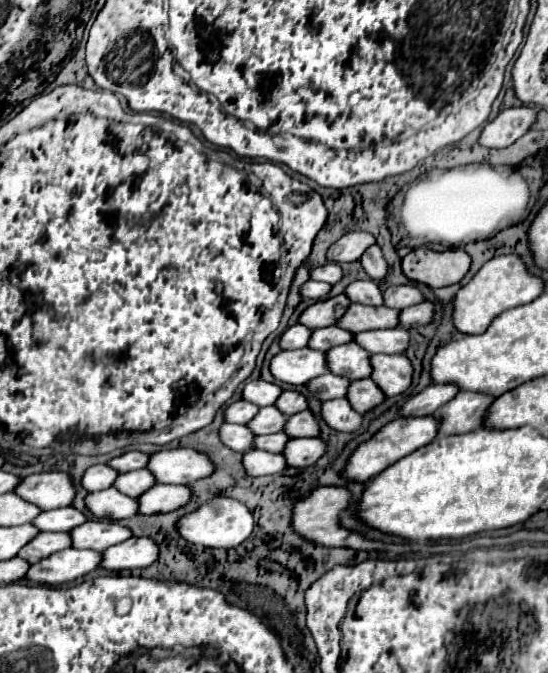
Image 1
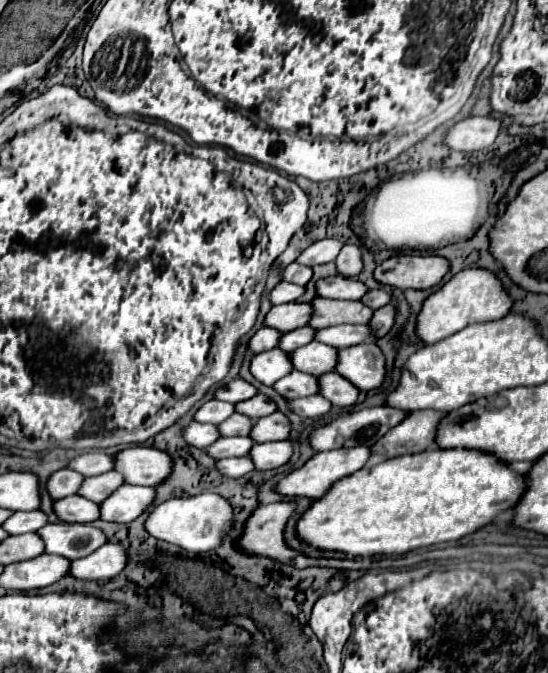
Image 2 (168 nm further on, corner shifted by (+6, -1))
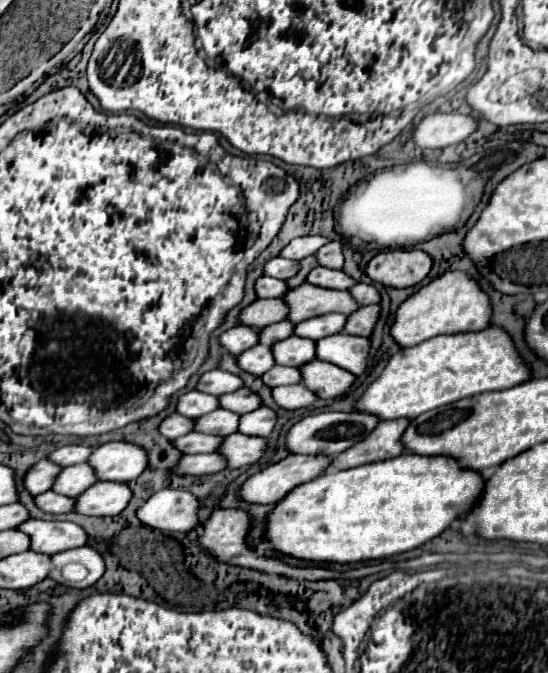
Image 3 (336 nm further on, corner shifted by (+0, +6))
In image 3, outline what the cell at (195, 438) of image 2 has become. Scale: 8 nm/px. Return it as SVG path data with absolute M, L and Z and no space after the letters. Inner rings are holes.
M173 413L173 415L169 415L163 423L161 423L161 427L159 427L159 431L167 437L167 439L179 439L179 437L183 437L183 435L187 435L187 433L191 433L195 429L195 421L193 419L187 419L187 417L183 417L183 415L179 415L179 413Z

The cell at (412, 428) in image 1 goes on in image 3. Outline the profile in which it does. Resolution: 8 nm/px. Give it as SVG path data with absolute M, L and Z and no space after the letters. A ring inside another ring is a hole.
M289 455L249 477L239 495L249 503L277 503L291 489L323 475L329 465L331 457L327 455Z

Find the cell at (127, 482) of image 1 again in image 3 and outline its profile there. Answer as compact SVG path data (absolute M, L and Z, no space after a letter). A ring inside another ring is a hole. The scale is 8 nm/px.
M87 463L75 465L75 467L65 467L55 481L53 491L67 495L67 497L79 497L85 493L89 487L99 483L99 477L95 475L95 469L91 469Z

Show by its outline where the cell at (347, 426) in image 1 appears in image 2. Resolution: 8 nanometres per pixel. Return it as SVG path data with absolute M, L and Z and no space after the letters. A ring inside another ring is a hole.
M313 394L309 398L293 398L293 400L287 400L287 404L289 404L289 410L299 414L301 418L319 418L331 410L329 400L321 398L321 394L319 396Z

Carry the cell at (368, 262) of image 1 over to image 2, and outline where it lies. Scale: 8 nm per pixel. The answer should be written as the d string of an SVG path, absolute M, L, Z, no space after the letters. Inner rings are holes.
M345 244L339 252L339 256L335 258L335 266L337 272L345 278L353 278L363 270L363 262L361 262L361 248L353 246L353 244Z

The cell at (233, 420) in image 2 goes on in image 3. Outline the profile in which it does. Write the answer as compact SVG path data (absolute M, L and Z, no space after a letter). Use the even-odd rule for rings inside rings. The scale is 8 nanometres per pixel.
M217 409L211 415L199 417L195 419L195 431L203 431L203 433L211 433L211 435L231 435L239 431L239 415L233 411L225 411L225 409Z

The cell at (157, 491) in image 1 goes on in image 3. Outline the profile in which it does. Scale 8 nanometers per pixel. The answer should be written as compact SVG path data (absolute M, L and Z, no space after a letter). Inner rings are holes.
M101 481L95 487L89 487L83 495L77 497L77 513L83 515L119 515L131 499L131 489L127 483Z

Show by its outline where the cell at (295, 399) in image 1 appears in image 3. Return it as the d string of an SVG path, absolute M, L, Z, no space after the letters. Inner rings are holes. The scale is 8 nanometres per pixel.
M247 387L235 391L235 393L229 393L229 395L221 395L221 407L223 409L231 409L235 411L237 415L245 415L245 413L251 413L255 409L259 409L263 405L261 397L253 391L249 391Z

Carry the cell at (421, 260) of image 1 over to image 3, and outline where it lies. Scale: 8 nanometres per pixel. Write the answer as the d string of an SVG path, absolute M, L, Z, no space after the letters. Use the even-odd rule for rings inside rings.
M383 251L365 267L365 273L385 287L413 287L421 283L433 267L433 259L423 251Z

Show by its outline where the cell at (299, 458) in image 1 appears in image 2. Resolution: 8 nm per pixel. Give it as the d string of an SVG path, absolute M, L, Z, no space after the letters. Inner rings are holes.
M265 442L265 444L255 444L253 450L249 450L249 458L253 458L255 470L273 470L281 464L285 464L293 454L291 442Z

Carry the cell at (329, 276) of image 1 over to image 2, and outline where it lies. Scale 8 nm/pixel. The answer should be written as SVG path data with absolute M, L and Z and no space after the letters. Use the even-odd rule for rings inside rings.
M291 262L285 270L283 270L283 280L285 282L291 282L291 284L299 284L299 286L305 286L309 280L311 280L313 272L309 266L301 266L297 262Z

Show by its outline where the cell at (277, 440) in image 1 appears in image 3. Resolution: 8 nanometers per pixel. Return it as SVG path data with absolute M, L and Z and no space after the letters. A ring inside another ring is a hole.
M193 431L191 435L183 435L183 439L177 439L173 443L183 453L215 453L215 451L219 451L223 437Z

